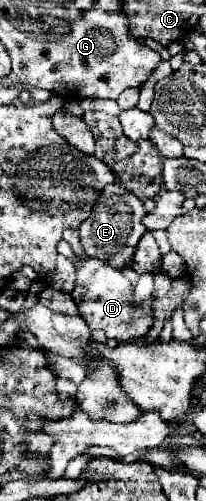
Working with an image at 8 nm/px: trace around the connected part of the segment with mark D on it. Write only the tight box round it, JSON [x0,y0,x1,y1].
[72,258,152,342]

